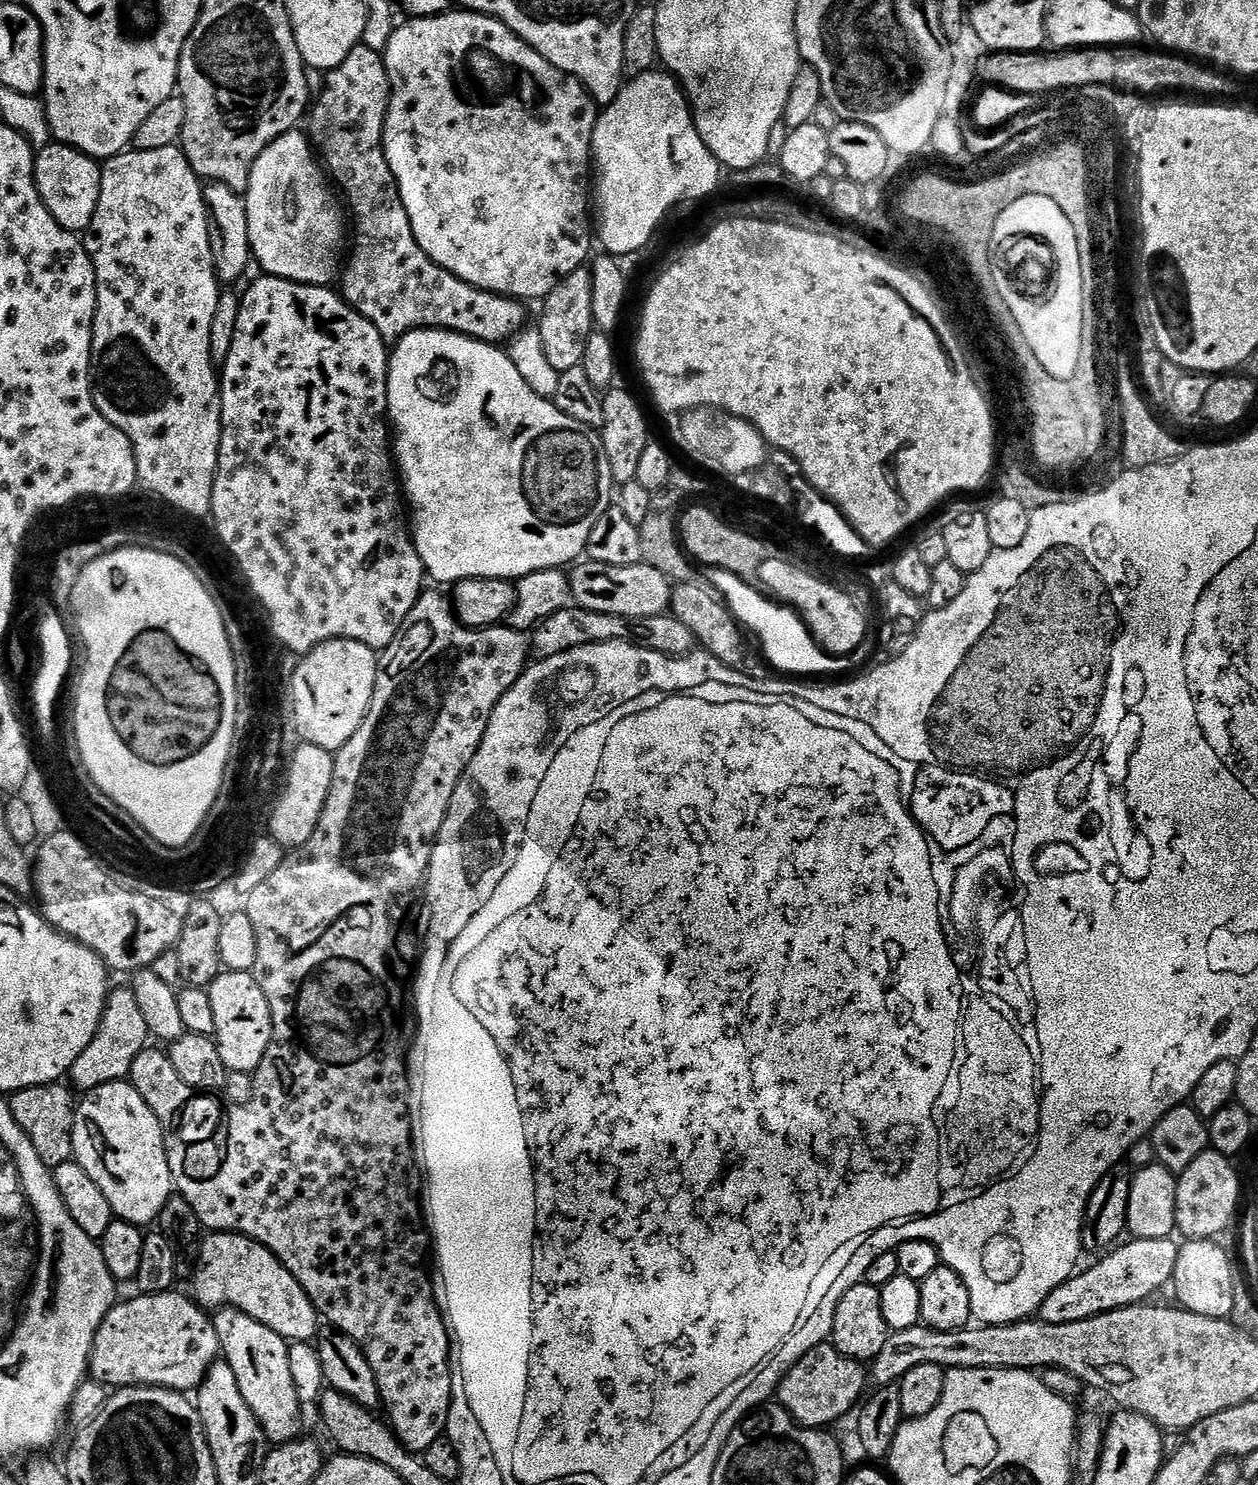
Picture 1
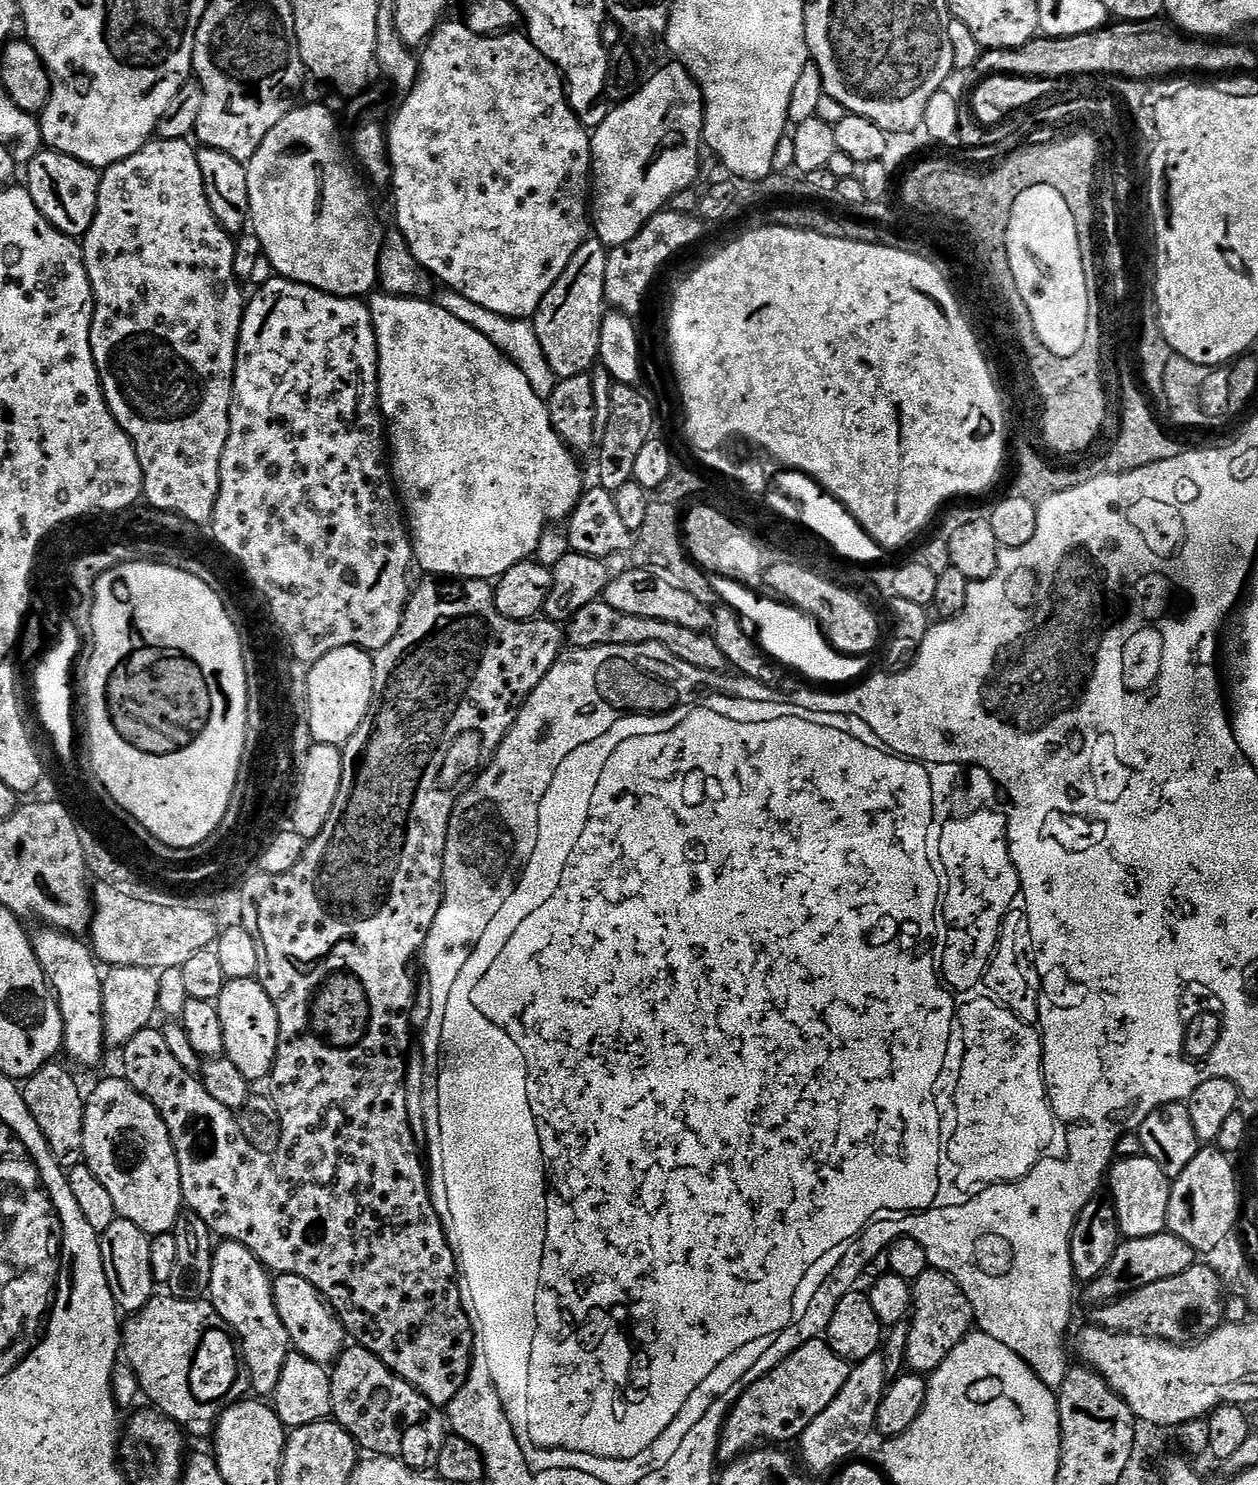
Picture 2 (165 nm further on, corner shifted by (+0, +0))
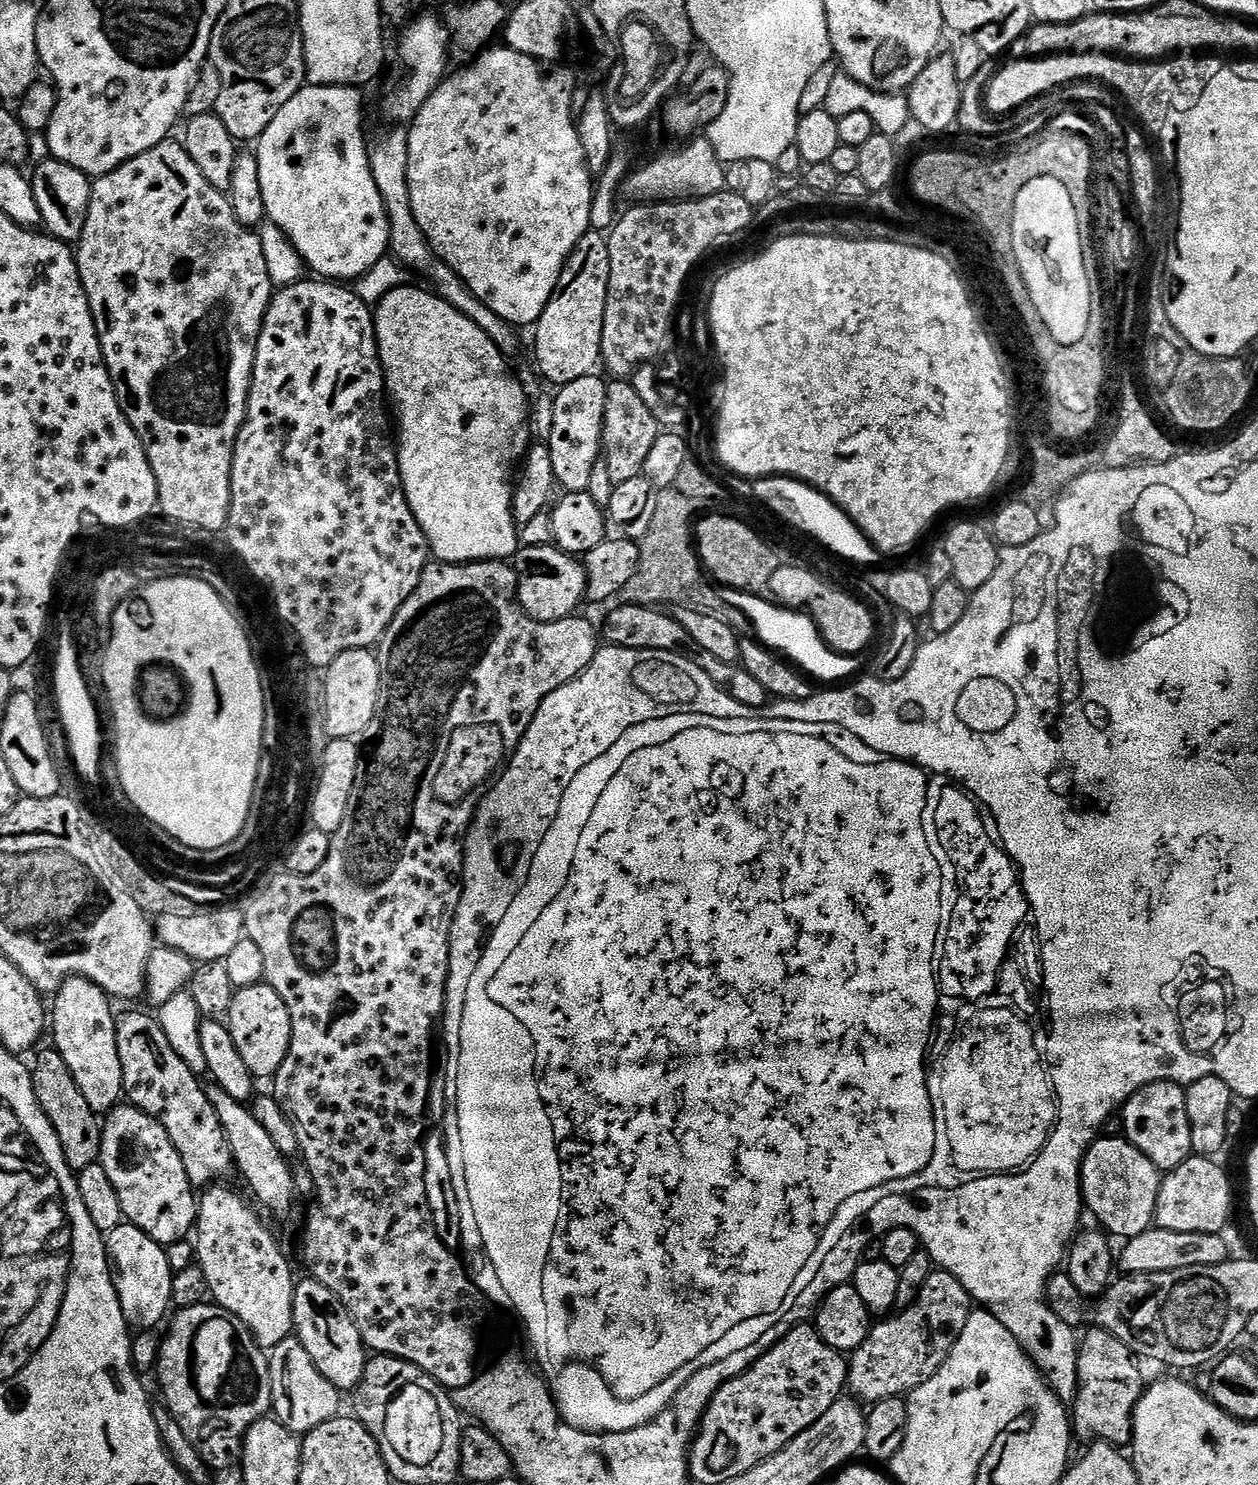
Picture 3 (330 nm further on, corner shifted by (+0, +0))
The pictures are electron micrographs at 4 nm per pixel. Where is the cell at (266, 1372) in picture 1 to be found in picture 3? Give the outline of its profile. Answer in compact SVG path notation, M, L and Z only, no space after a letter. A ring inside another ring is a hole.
M209 1187L205 1191L209 1192L198 1200L194 1232L196 1263L206 1274L211 1299L239 1318L261 1348L271 1350L293 1335L292 1307L297 1281L292 1280L292 1268L279 1242L260 1221L261 1213L234 1189L216 1187Z

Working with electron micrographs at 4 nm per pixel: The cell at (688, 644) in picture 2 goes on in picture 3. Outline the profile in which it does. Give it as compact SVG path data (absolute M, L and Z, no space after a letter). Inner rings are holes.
M620 602L616 606L617 608L604 620L602 640L605 645L630 650L666 650L667 652L682 650L683 655L694 661L702 670L706 670L706 674L710 674L710 678L721 688L727 690L738 702L756 708L763 708L769 703L770 697L767 690L762 686L762 682L758 682L758 678L754 678L754 674L750 674L742 666L722 662L722 658L710 654L710 650L698 646L698 642L690 638L686 626L682 626L682 622L678 622L675 615L668 613L667 616L664 613L667 611L646 604Z

